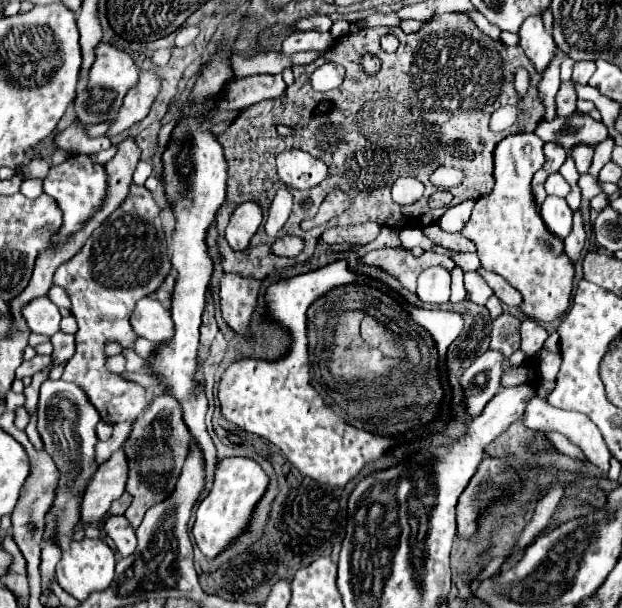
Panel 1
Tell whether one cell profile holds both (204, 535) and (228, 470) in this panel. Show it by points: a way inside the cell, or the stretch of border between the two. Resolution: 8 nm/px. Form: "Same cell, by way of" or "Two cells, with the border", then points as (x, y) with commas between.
Same cell, by way of (230, 507)

